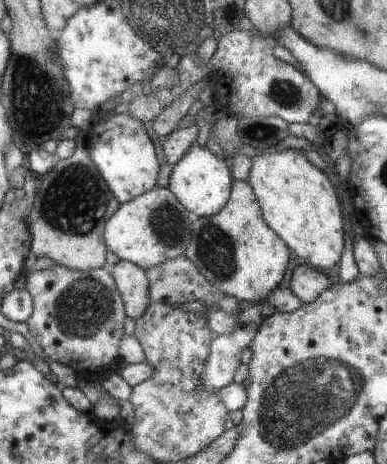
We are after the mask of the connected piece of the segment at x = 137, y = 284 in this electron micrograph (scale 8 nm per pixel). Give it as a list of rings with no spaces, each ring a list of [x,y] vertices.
[[[124,259],[110,269],[128,307],[129,317],[141,320],[153,304],[148,270]]]

